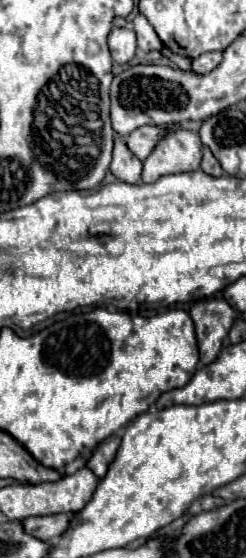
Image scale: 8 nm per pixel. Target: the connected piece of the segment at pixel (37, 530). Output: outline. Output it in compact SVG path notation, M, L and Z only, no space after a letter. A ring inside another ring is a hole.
M73 512L53 516L33 516L25 518L23 526L31 536L37 536L45 542L57 542L65 534L65 528L69 528L69 520L73 520L73 516L75 516Z

